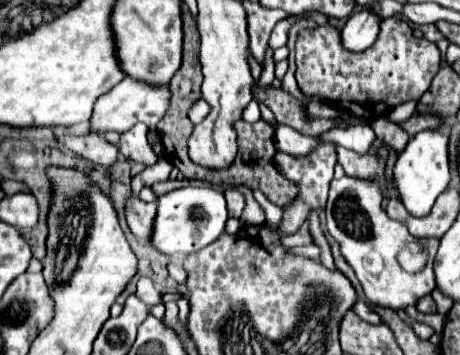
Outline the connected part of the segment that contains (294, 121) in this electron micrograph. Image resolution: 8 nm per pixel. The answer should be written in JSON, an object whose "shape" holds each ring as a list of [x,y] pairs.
{"shape":[[[249,54],[248,61],[251,67],[251,74],[255,79],[255,83],[251,88],[253,97],[257,97],[261,103],[269,105],[271,111],[275,113],[277,123],[289,125],[293,129],[297,129],[303,135],[311,135],[311,137],[319,137],[321,133],[327,133],[331,129],[337,127],[335,119],[313,119],[307,121],[305,119],[305,107],[299,99],[295,99],[283,89],[274,88],[271,85],[260,87],[258,84],[262,67],[255,61],[253,56]]]}

